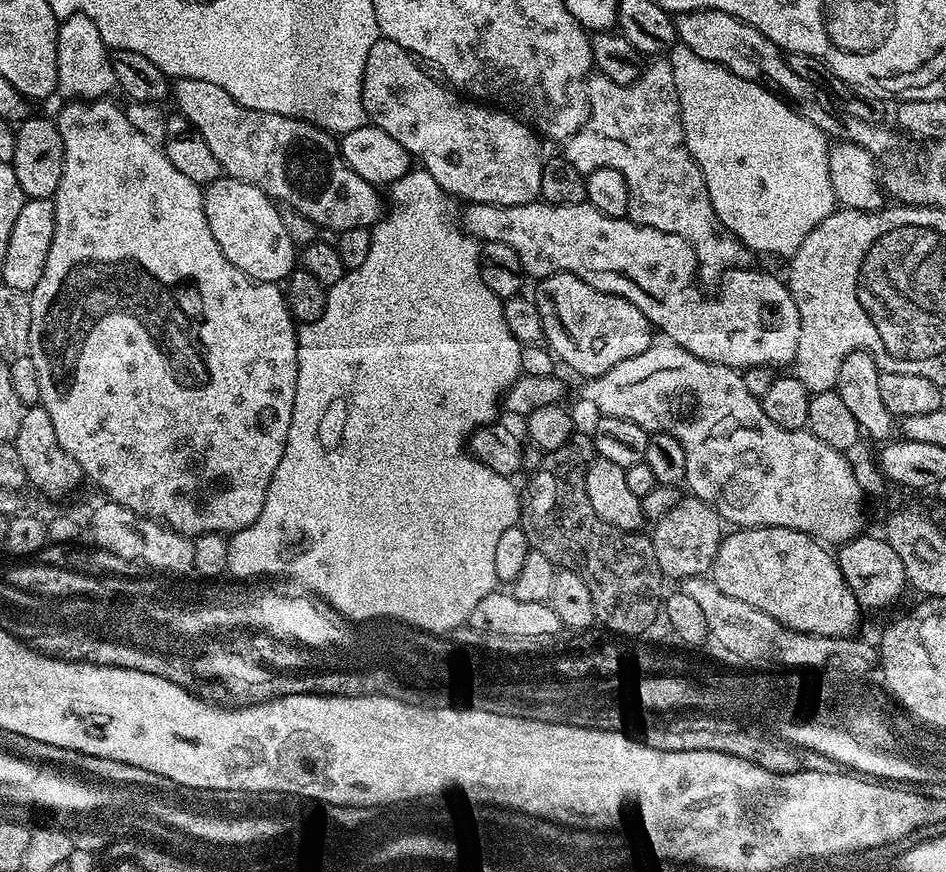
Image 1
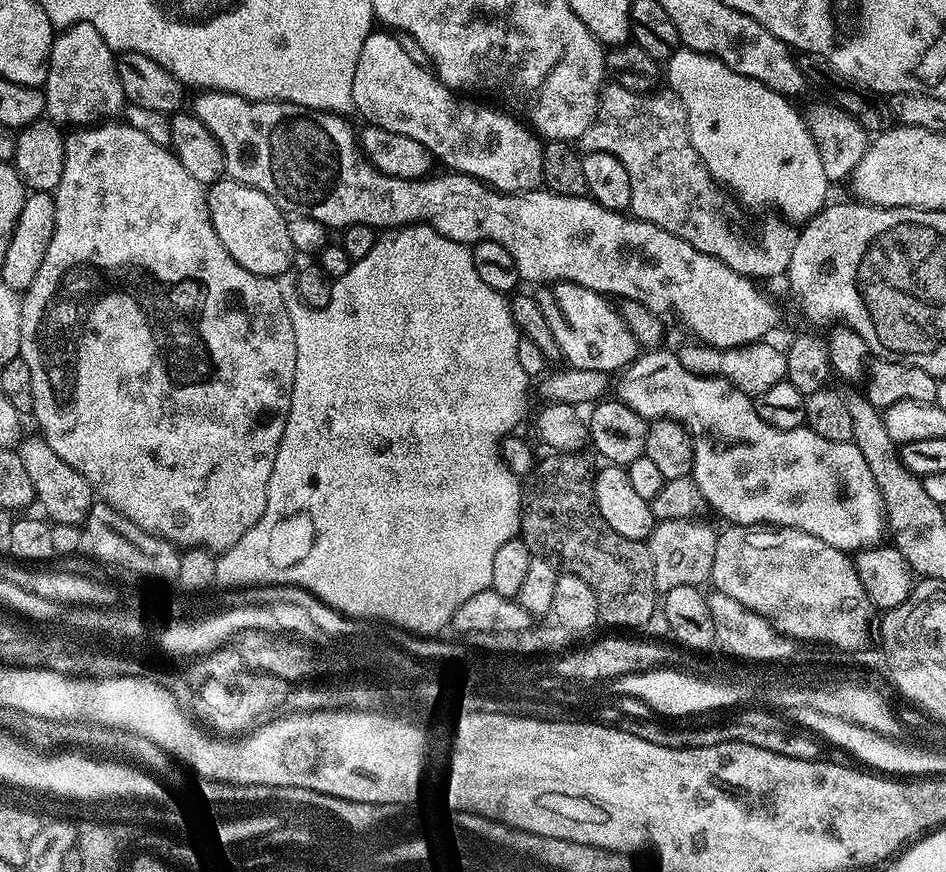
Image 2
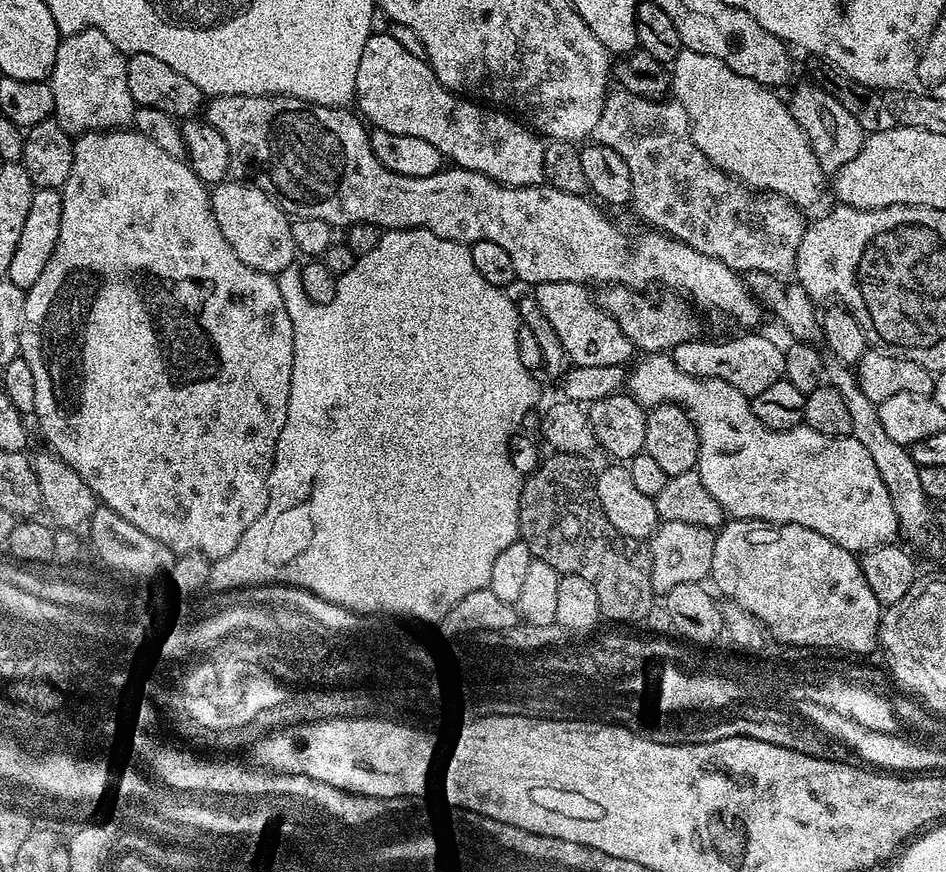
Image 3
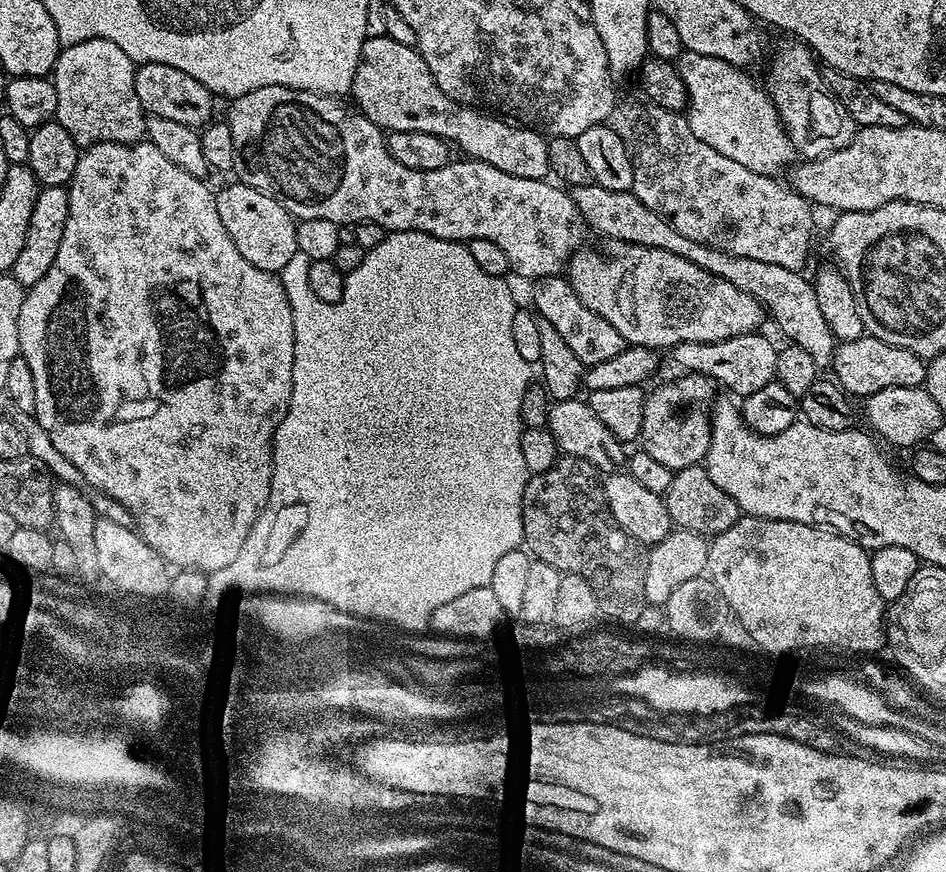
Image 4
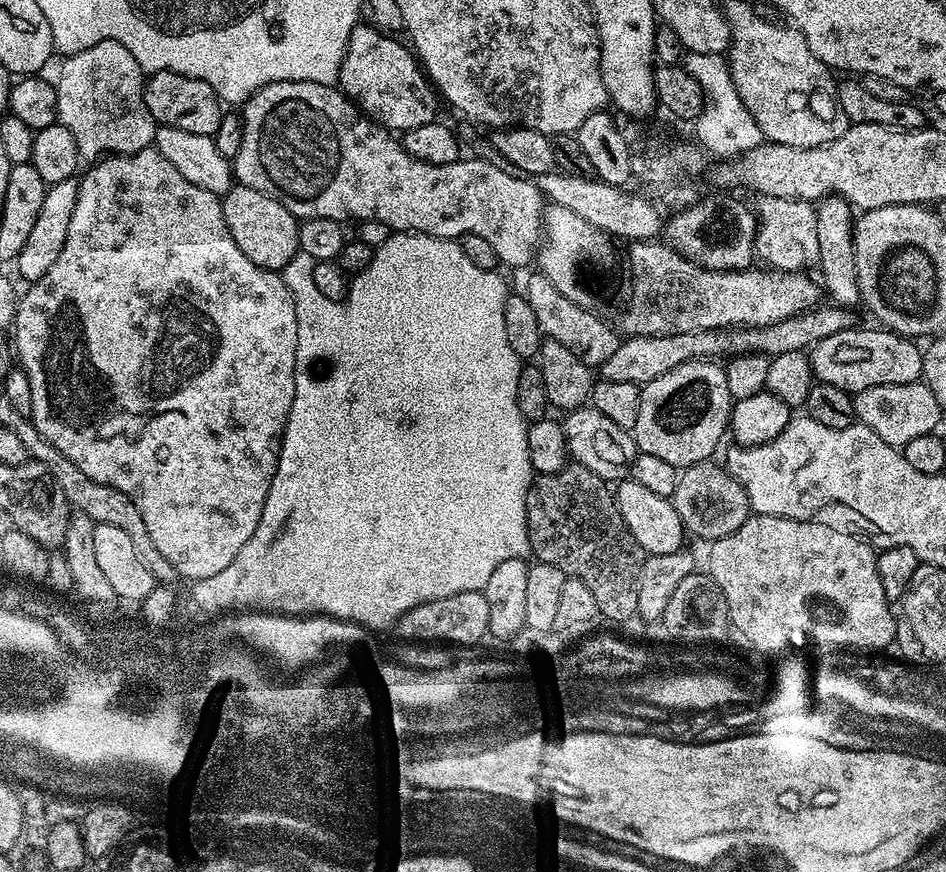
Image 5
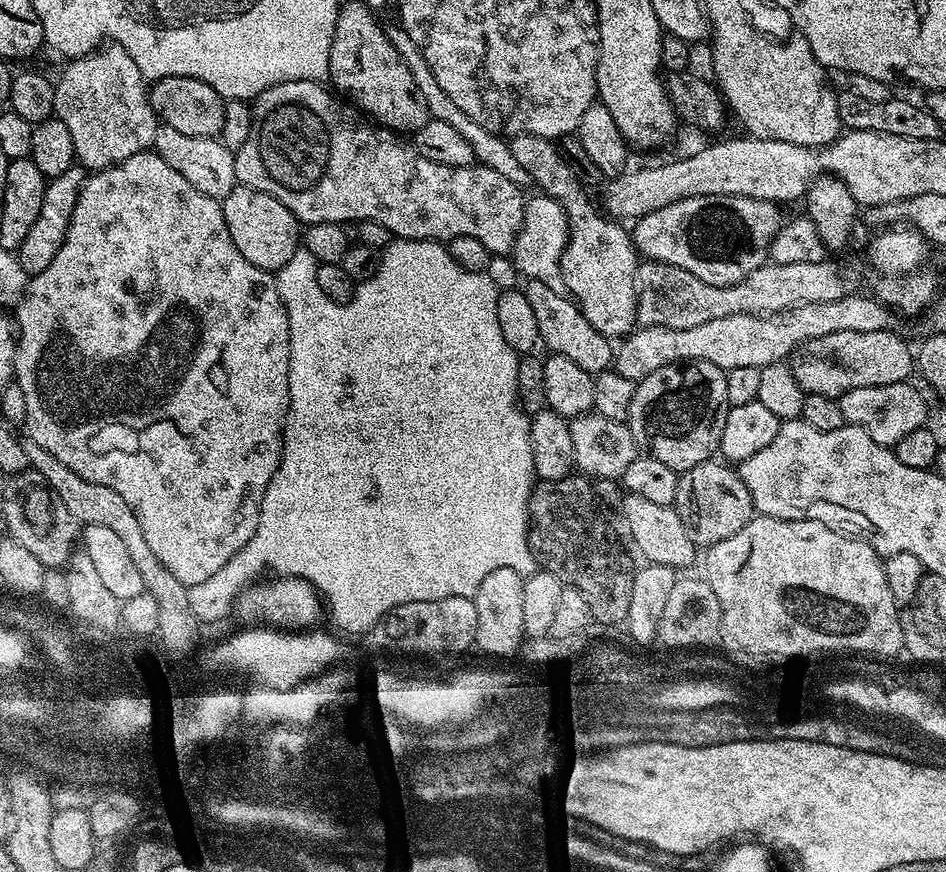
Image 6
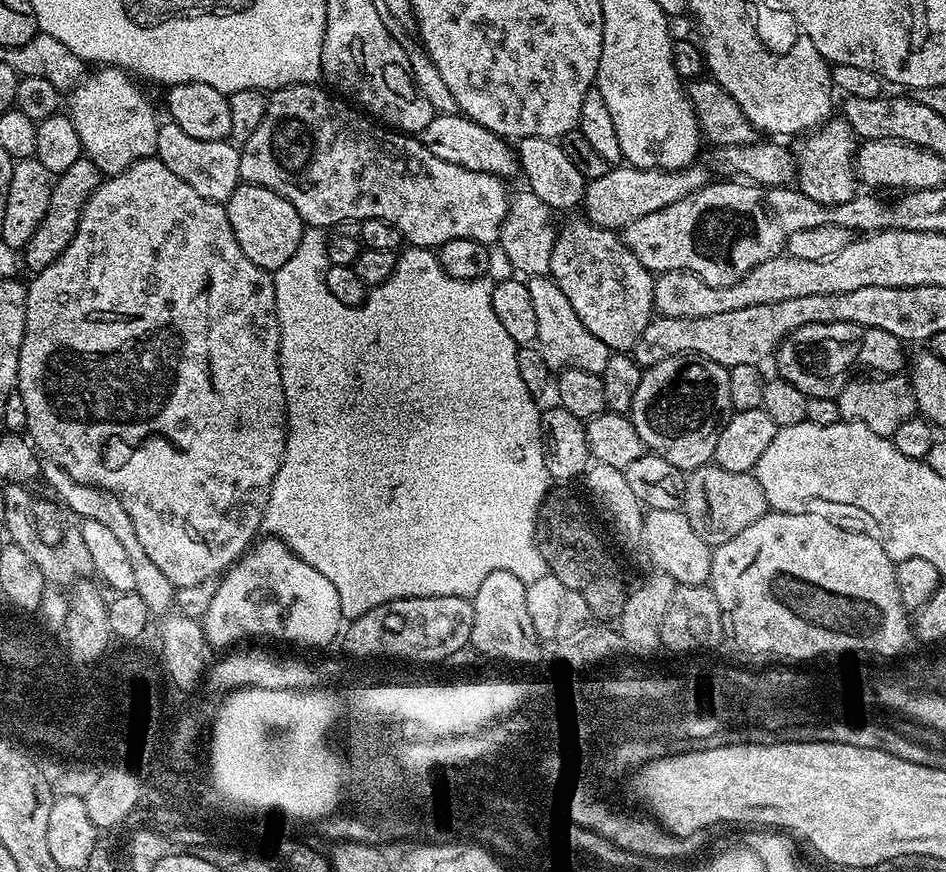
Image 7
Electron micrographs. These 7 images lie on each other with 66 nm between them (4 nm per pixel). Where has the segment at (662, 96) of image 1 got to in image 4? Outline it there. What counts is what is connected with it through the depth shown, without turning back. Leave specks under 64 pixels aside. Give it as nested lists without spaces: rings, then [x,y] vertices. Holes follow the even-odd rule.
[[[621,99],[612,111],[610,126],[628,151],[630,162],[634,166],[634,186],[632,193],[660,215],[686,238],[694,242],[715,245],[720,236],[720,220],[732,233],[728,236],[727,251],[742,258],[754,258],[755,261],[774,263],[777,266],[795,270],[803,269],[808,260],[808,251],[812,248],[812,211],[813,205],[797,194],[796,189],[787,183],[779,184],[776,176],[763,176],[754,170],[746,170],[742,162],[730,162],[726,154],[718,154],[702,138],[694,138],[688,125],[687,115],[662,109],[643,99]]]

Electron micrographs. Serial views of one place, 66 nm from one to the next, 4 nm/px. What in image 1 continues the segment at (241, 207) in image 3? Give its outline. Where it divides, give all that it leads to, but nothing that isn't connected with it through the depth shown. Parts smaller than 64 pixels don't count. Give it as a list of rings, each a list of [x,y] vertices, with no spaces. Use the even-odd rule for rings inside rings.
[[[221,178],[203,189],[206,222],[210,226],[210,234],[214,234],[214,242],[226,254],[226,258],[238,270],[242,270],[252,280],[261,282],[284,282],[292,275],[298,264],[298,248],[290,242],[290,234],[286,234],[286,226],[282,226],[282,218],[277,201],[267,196],[263,190],[252,184],[231,178]]]

